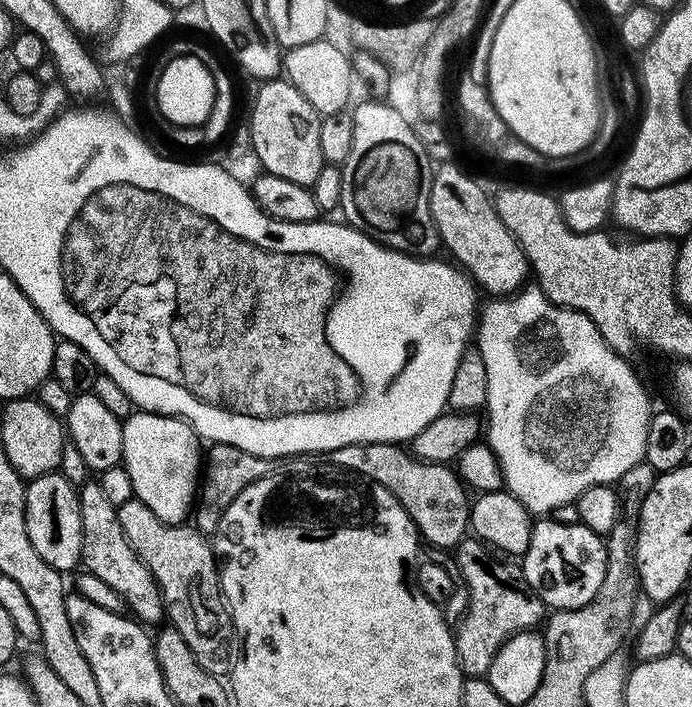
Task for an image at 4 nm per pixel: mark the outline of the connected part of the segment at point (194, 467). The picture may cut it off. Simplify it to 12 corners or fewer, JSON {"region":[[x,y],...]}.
{"region":[[133,411],[122,467],[134,497],[183,525],[198,496],[201,437],[179,416]]}

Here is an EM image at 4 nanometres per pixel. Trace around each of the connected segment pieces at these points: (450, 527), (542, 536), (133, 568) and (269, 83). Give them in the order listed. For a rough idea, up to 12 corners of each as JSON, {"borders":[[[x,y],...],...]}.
{"borders":[[[373,444],[370,472],[410,514],[425,545],[470,532],[457,469],[400,444]],[[537,519],[522,557],[549,609],[586,606],[606,578],[601,533]],[[99,482],[79,485],[83,567],[145,625],[160,587]],[[287,78],[259,85],[251,155],[311,188],[321,115]]]}

